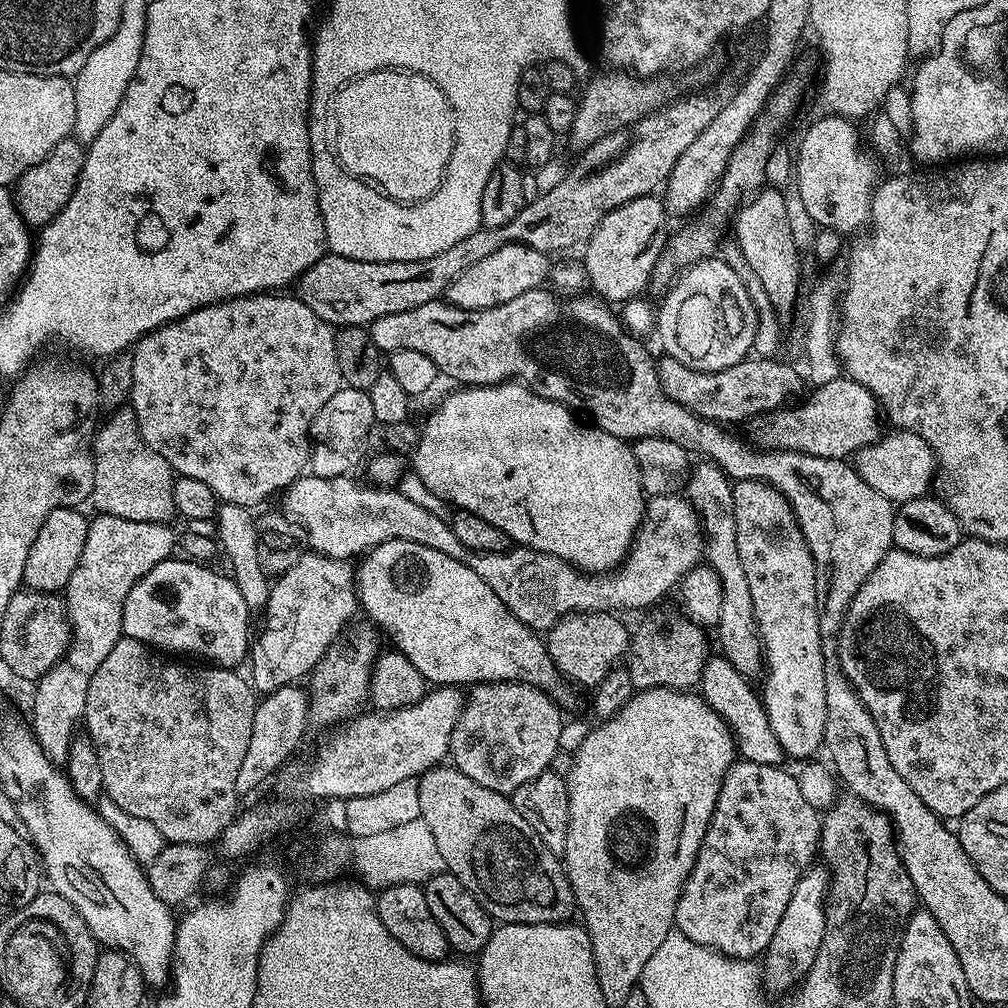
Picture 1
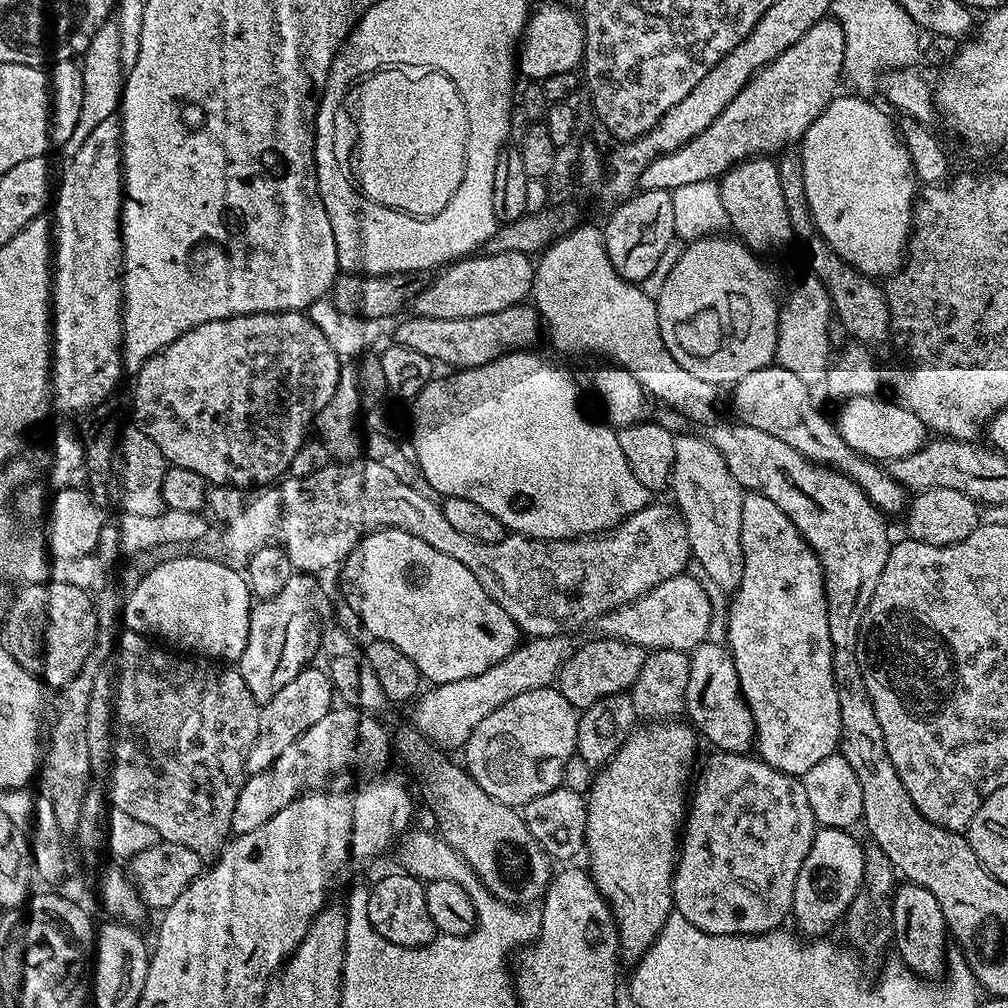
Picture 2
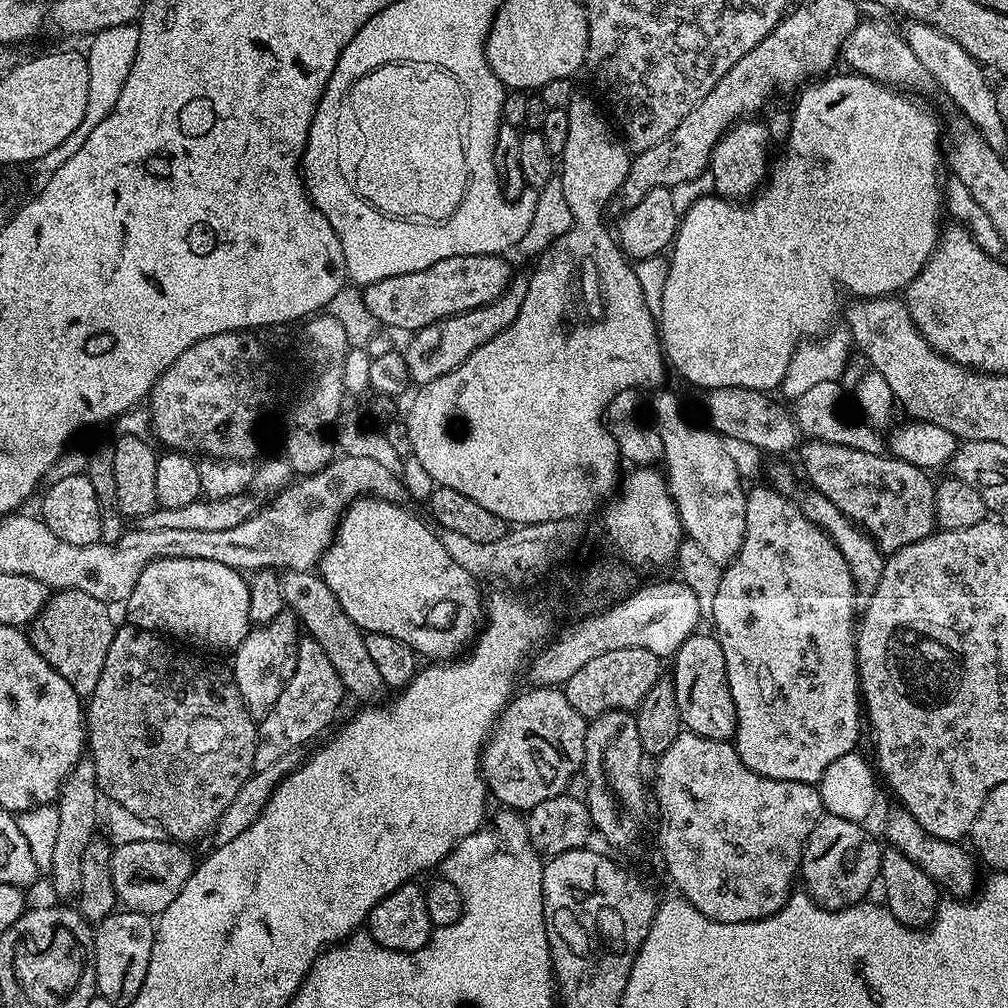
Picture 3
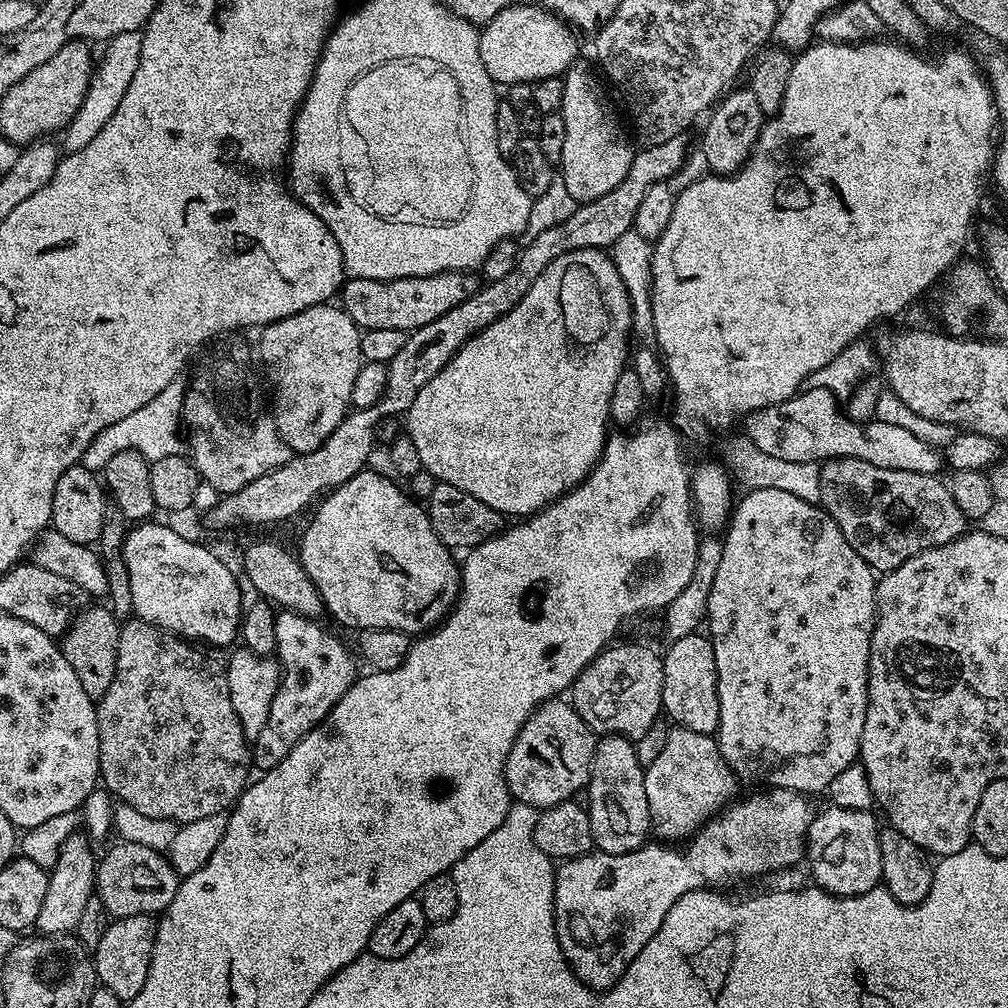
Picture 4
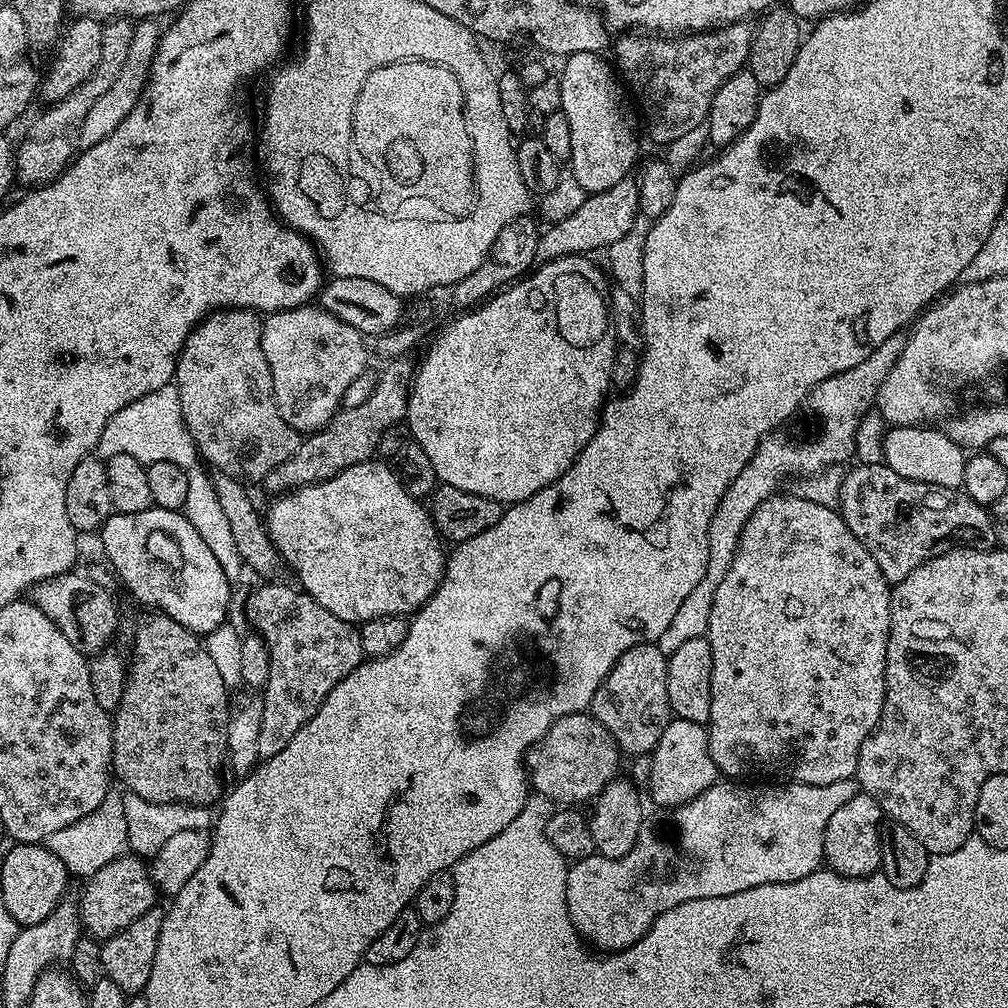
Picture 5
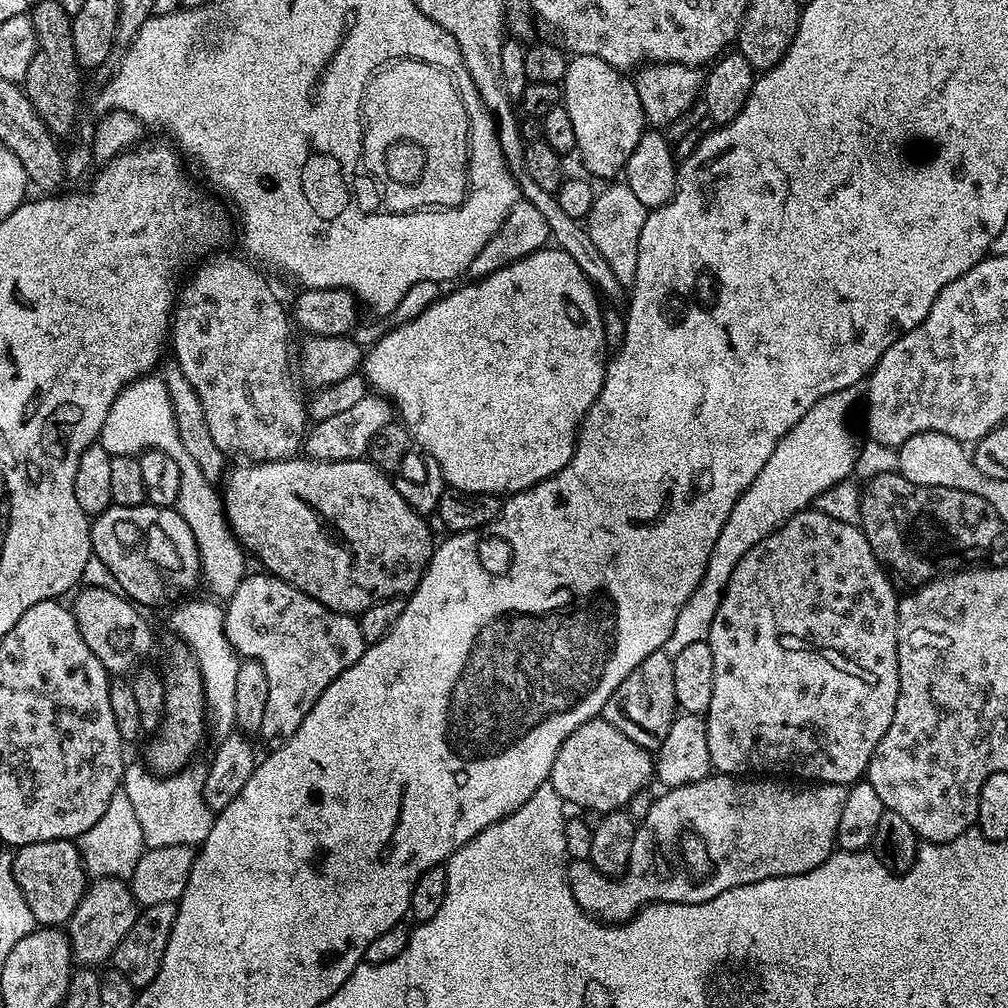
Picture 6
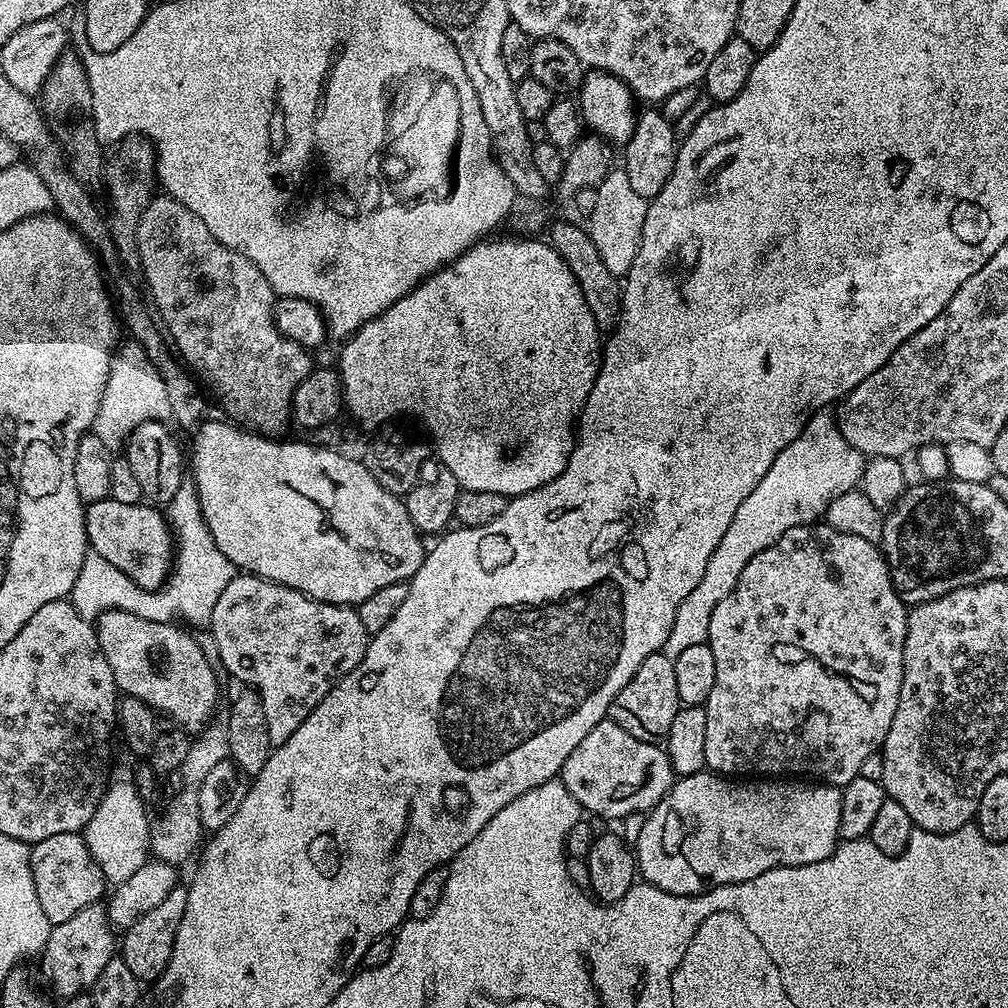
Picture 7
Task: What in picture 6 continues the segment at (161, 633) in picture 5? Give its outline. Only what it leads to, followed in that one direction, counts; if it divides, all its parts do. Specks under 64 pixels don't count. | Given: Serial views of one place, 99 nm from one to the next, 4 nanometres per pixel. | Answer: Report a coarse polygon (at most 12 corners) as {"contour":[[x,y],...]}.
{"contour":[[186,645],[164,672],[164,711],[144,748],[157,774],[180,772],[204,736],[208,707]]}

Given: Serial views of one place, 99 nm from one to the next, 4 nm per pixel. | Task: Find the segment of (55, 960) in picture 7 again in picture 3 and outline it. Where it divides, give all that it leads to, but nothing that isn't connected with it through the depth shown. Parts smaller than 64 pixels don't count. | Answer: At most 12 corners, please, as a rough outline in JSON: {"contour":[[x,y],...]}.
{"contour":[[185,845],[113,847],[110,874],[127,911],[155,917],[190,878]]}

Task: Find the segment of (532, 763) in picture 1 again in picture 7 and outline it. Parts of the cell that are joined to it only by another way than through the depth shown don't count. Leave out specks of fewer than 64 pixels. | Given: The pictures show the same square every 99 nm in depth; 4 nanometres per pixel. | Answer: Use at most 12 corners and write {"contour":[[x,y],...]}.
{"contour":[[606,718],[559,779],[585,813],[620,822],[672,789],[660,744]]}

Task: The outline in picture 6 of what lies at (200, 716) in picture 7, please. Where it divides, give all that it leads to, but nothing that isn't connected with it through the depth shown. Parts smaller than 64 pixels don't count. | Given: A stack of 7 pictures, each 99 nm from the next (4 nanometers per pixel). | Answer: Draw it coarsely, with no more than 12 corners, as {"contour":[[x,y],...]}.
{"contour":[[84,586],[70,607],[105,670],[128,674],[152,652],[143,611]]}

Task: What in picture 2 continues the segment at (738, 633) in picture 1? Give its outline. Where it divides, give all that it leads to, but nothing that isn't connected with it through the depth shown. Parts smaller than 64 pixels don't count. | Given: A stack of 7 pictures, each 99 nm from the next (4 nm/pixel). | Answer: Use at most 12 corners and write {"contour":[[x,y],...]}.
{"contour":[[677,435],[671,499],[692,560],[732,594],[746,492],[703,435]]}

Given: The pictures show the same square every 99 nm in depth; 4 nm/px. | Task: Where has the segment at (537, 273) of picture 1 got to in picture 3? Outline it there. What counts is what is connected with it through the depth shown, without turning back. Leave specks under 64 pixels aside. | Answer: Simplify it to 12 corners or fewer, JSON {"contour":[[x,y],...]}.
{"contour":[[500,254],[363,285],[377,325],[415,334],[495,302]]}

